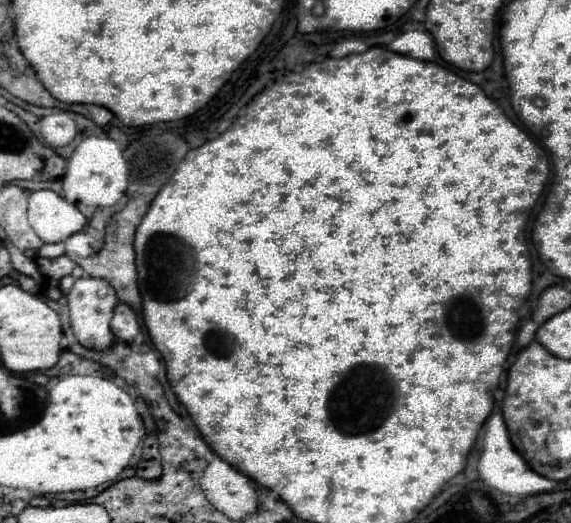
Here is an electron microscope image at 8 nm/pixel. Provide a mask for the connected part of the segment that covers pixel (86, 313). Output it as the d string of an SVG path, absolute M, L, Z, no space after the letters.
M95 277L75 279L73 289L67 293L67 305L69 305L73 333L83 347L93 349L93 351L105 351L107 347L111 347L111 343L115 341L115 335L111 335L109 321L117 305L117 295L111 283L107 283L105 279L95 279Z

